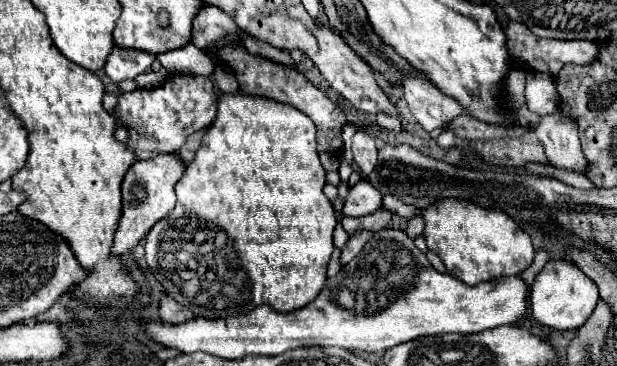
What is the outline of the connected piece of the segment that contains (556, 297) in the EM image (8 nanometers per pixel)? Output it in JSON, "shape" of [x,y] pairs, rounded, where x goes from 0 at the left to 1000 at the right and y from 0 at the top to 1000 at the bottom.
{"shape":[[[891,710],[865,760],[859,781],[859,831],[862,863],[898,902],[934,902],[947,885],[947,869],[959,858],[959,842],[969,820],[969,781],[953,760],[934,721],[917,710]]]}

